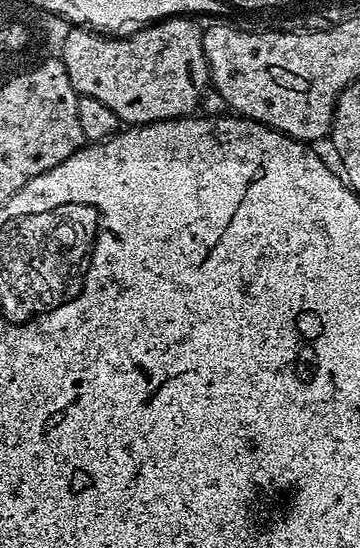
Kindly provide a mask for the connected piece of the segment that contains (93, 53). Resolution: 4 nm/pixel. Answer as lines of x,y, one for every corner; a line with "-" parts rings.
176,16
166,20
160,20
150,26
144,26
141,30
136,30
134,34
126,36
104,36
96,31
86,28
71,28
68,35
65,36
63,48
63,63
69,72
69,80
73,84
75,93
93,100
101,100
101,104
105,104
105,108
109,108
109,112
113,112
119,118
120,123
130,124
133,126
144,126
146,122
160,122
161,120
169,120
170,118
186,118
194,115
200,109
200,98
203,91
209,86
209,75
207,72
207,61
205,60
205,52
203,51
203,32
200,23
192,20
187,16

